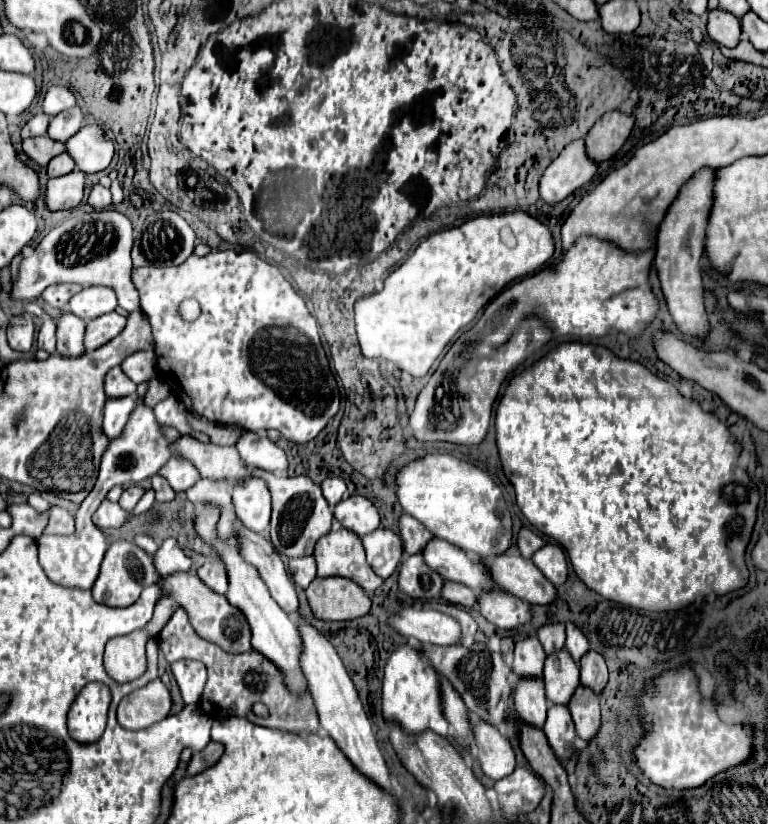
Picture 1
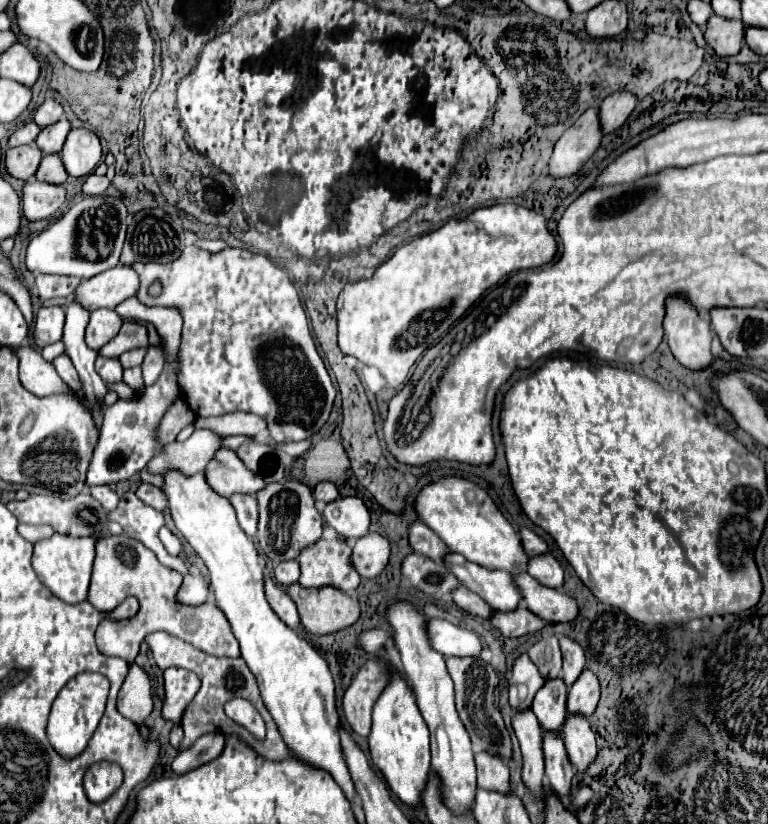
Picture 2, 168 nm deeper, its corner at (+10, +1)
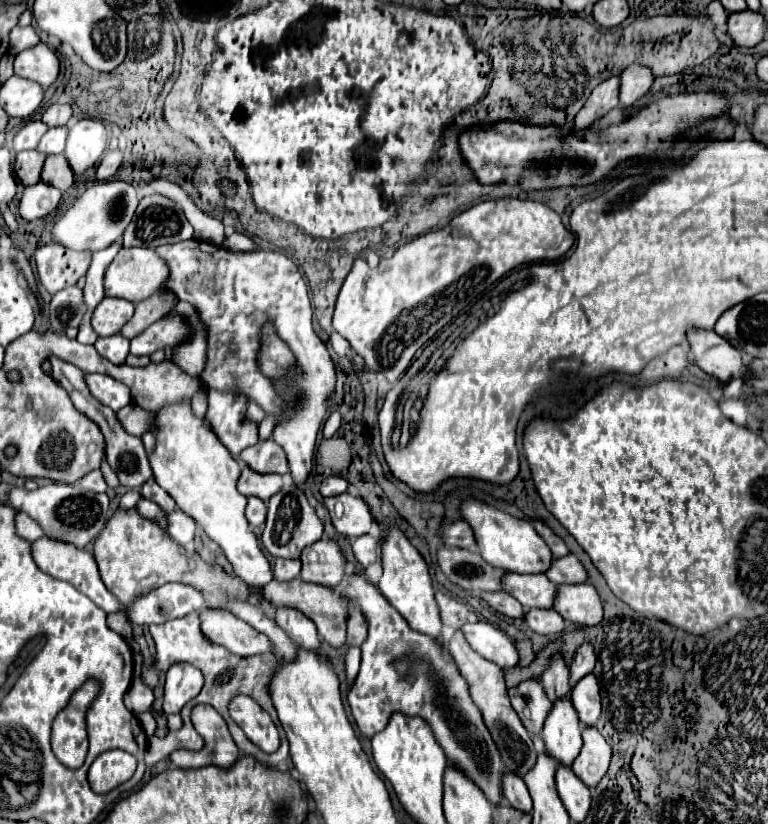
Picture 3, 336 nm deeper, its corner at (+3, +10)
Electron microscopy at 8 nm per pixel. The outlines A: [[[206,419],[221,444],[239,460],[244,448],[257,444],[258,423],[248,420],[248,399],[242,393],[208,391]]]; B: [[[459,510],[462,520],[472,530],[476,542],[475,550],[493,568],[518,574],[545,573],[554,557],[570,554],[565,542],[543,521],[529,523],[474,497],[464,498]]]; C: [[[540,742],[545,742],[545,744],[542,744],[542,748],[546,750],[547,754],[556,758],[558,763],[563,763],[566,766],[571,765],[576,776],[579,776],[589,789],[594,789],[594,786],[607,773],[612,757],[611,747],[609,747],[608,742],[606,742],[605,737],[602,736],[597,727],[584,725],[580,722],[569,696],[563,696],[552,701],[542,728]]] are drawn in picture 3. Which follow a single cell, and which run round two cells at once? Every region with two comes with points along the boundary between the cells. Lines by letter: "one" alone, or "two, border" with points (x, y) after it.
A: one
B: two, border (532, 523), (532, 527), (550, 549), (553, 557)
C: two, border (584, 725), (581, 730), (582, 745), (572, 765)

